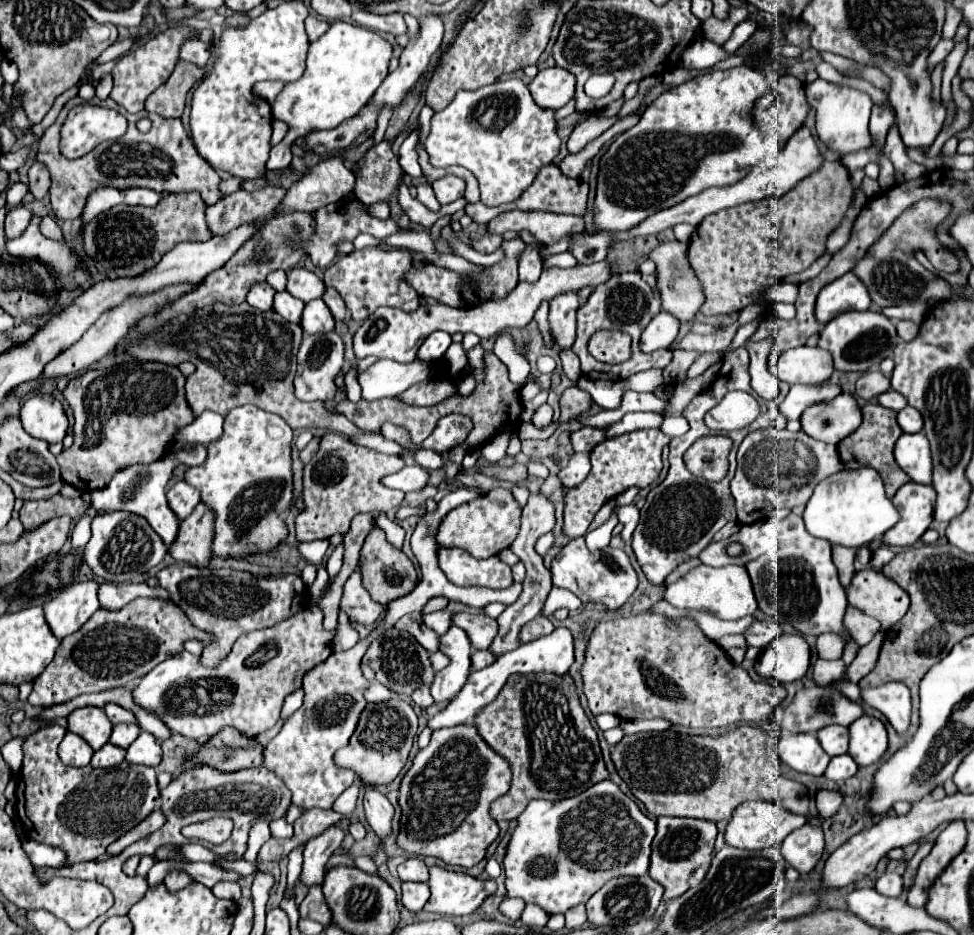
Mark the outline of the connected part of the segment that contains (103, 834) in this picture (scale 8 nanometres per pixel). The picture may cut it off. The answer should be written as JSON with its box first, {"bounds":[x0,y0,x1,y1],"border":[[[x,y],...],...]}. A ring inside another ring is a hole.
{"bounds":[16,723,160,865],"border":[[[50,723],[32,733],[24,745],[24,765],[18,773],[16,815],[28,839],[60,847],[68,853],[70,865],[92,861],[106,853],[106,847],[130,831],[158,807],[160,791],[156,769],[128,761],[112,769],[66,767],[58,757],[60,739],[66,729]]]}

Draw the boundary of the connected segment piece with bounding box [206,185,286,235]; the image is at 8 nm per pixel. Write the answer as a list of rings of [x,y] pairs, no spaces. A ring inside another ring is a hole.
[[[272,185],[254,193],[248,191],[236,191],[228,197],[224,197],[220,203],[206,209],[208,227],[214,235],[224,235],[236,225],[252,221],[252,219],[266,219],[276,211],[280,205],[280,199],[284,199],[286,189]]]

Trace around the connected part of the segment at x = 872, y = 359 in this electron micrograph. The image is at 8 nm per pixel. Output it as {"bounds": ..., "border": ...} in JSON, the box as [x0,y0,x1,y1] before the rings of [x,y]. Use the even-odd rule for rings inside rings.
{"bounds":[818,311,896,371],"border":[[[846,311],[826,323],[824,331],[820,333],[818,345],[832,353],[834,367],[840,371],[868,371],[878,367],[882,359],[888,357],[890,349],[896,345],[896,327],[892,321],[882,313],[872,311]]]}

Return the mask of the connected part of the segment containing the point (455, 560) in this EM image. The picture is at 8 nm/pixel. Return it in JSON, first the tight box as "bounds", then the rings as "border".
{"bounds":[438,547,512,589],"border":[[[440,547],[438,561],[448,581],[452,581],[458,587],[480,585],[490,589],[506,589],[512,585],[510,569],[498,557],[480,561],[468,555],[464,549]]]}

